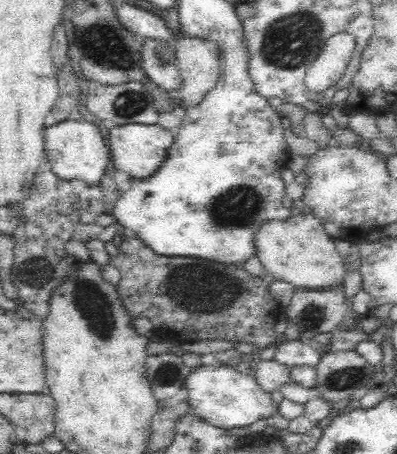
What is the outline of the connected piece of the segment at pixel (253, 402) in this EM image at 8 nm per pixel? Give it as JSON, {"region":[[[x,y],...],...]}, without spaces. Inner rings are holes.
{"region":[[[206,365],[191,370],[186,378],[186,394],[194,416],[214,427],[229,430],[250,427],[280,412],[279,403],[272,398],[271,392],[259,382],[258,377],[240,373],[234,368],[221,365]]]}

